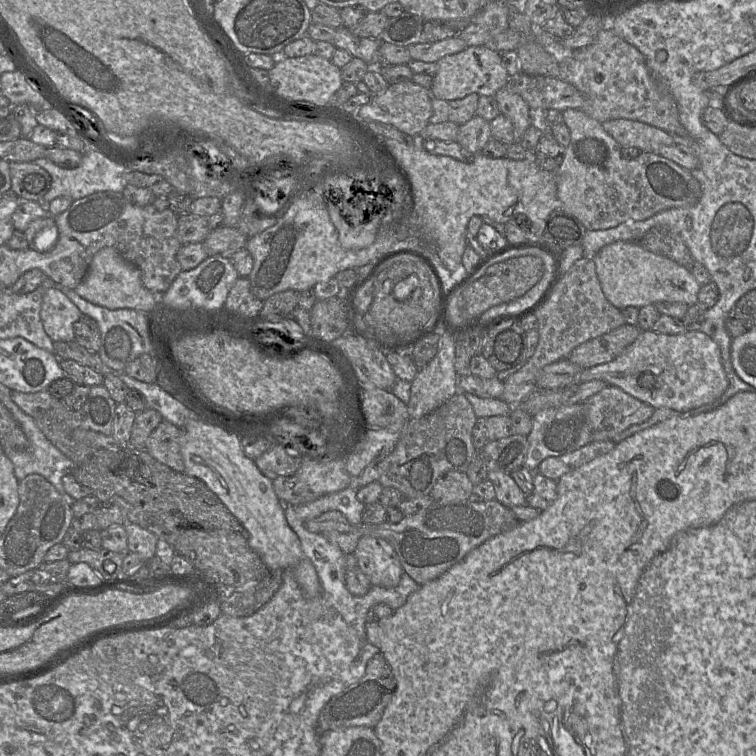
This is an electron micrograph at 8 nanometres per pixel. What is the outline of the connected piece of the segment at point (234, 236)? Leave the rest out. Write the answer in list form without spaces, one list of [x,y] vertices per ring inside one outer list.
[[[218,227],[211,230],[202,243],[208,256],[231,258],[234,253],[245,248],[248,239],[235,227]]]

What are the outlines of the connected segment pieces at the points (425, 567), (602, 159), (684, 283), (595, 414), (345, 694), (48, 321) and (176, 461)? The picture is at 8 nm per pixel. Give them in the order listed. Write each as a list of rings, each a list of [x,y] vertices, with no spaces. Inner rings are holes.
[[[494,499],[478,502],[433,501],[419,512],[404,516],[398,523],[361,523],[358,526],[352,526],[341,512],[330,510],[307,521],[305,527],[314,533],[351,532],[361,537],[382,538],[394,548],[404,572],[419,586],[423,586],[444,575],[484,542],[513,529],[519,523],[511,509]]]
[[[569,108],[562,112],[562,116],[570,130],[571,140],[555,173],[557,196],[560,208],[576,217],[587,231],[614,228],[629,220],[644,221],[662,211],[691,207],[699,202],[702,196],[701,184],[691,172],[656,153],[642,152],[635,159],[624,159],[622,147],[603,129],[600,122],[583,110]]]
[[[617,241],[601,248],[593,257],[602,291],[608,301],[622,310],[629,306],[641,308],[657,302],[698,303],[701,284],[690,270],[675,261],[643,248],[637,242]]]
[[[607,386],[588,398],[583,404],[592,430],[592,441],[612,440],[630,426],[647,421],[654,411],[653,406],[638,400],[616,386]]]
[[[380,653],[374,655],[367,663],[363,677],[333,696],[325,704],[318,717],[317,732],[323,734],[329,730],[353,726],[364,726],[374,729],[389,704],[395,688],[395,678],[383,655]]]
[[[48,288],[43,296],[41,320],[46,334],[52,341],[75,340],[73,325],[82,312],[60,290]]]
[[[163,420],[149,436],[146,451],[172,470],[184,473],[185,464],[180,446],[181,433],[180,427]]]

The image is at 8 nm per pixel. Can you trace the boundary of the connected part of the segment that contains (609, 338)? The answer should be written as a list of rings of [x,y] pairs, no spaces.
[[[624,324],[604,335],[590,339],[571,351],[566,359],[582,369],[612,361],[641,333],[635,325]]]

